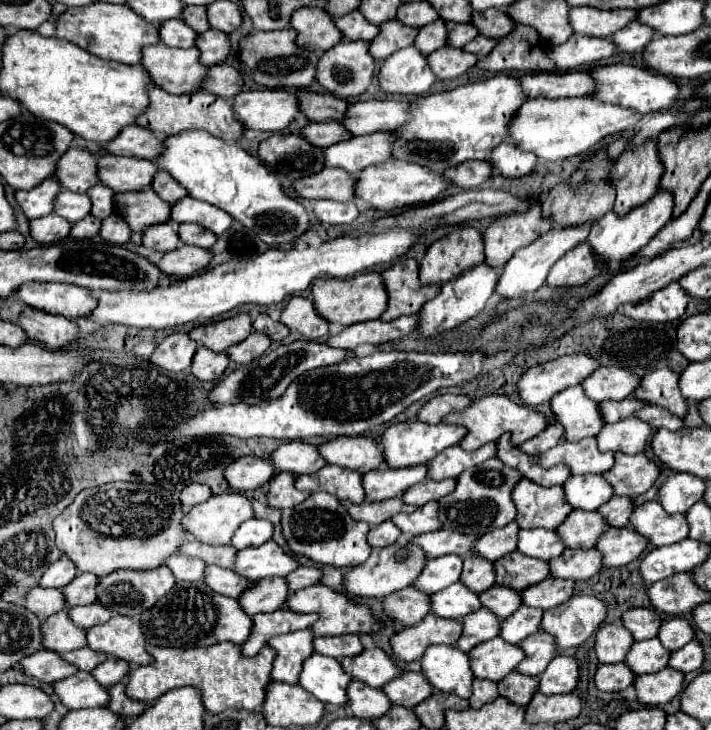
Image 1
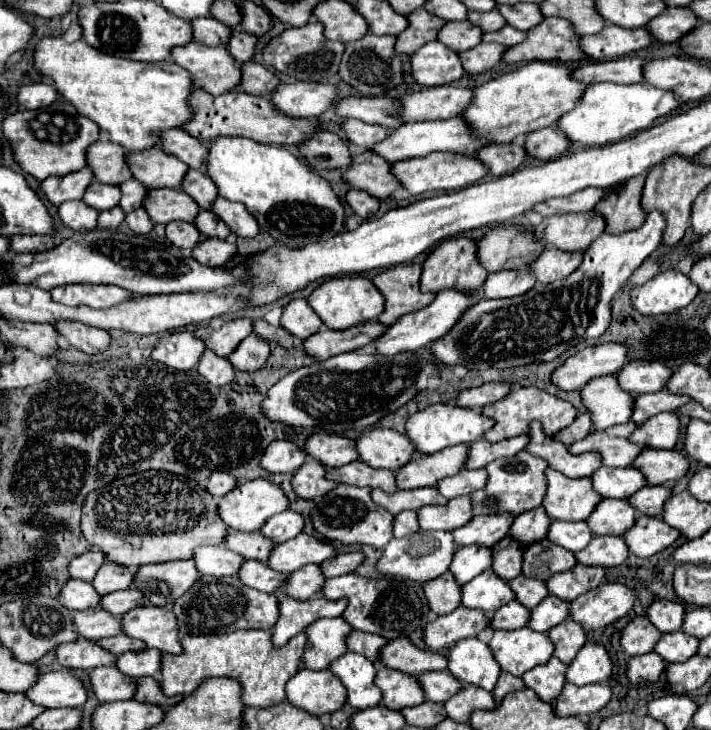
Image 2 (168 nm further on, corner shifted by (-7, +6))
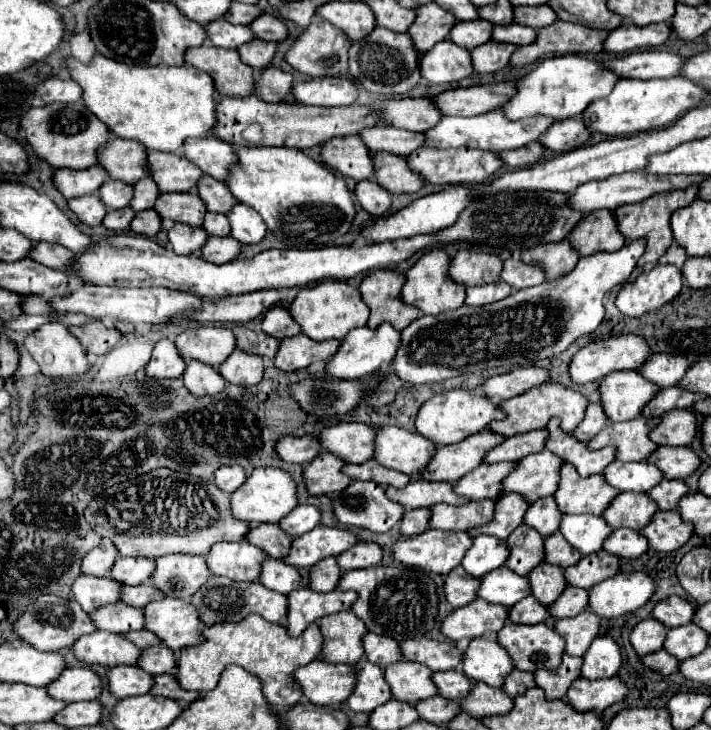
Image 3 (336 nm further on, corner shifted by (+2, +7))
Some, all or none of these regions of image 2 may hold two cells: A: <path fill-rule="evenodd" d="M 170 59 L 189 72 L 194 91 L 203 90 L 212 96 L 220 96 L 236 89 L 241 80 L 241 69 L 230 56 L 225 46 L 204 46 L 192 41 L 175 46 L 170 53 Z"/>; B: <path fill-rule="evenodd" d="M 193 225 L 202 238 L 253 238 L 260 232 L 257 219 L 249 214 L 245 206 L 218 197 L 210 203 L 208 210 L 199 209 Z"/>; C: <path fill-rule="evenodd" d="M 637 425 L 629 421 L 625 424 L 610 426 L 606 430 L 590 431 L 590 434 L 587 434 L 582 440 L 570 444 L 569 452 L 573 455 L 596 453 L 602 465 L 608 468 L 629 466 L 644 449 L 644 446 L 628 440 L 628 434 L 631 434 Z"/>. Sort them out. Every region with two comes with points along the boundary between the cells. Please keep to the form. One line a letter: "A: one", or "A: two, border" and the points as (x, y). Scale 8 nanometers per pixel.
A: one
B: two, border (208, 210), (214, 213), (226, 225), (233, 237)
C: one

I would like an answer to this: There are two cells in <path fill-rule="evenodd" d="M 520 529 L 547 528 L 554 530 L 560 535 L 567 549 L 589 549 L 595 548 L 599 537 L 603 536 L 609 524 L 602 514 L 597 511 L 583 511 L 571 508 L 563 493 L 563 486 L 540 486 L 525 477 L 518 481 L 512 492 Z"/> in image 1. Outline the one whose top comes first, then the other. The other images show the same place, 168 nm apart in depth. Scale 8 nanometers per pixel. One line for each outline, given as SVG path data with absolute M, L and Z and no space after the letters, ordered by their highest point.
M525 477L512 492L520 529L547 528L556 531L574 508L567 503L563 486L540 486Z
M575 509L555 532L560 535L567 549L589 549L595 548L599 537L608 527L606 519L597 511Z

